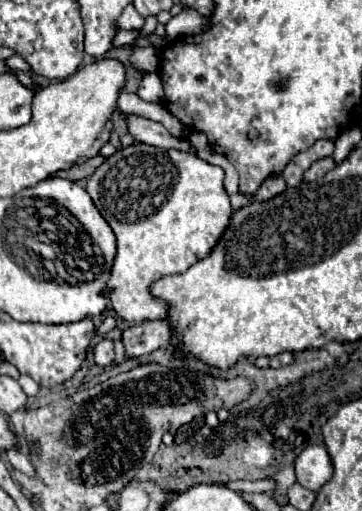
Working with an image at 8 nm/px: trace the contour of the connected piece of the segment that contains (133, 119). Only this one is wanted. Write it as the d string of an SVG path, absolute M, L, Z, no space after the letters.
M128 116L128 128L130 134L144 144L158 146L158 148L176 148L182 152L196 152L196 148L186 140L172 136L160 122L152 122L148 118L138 118L138 116Z

